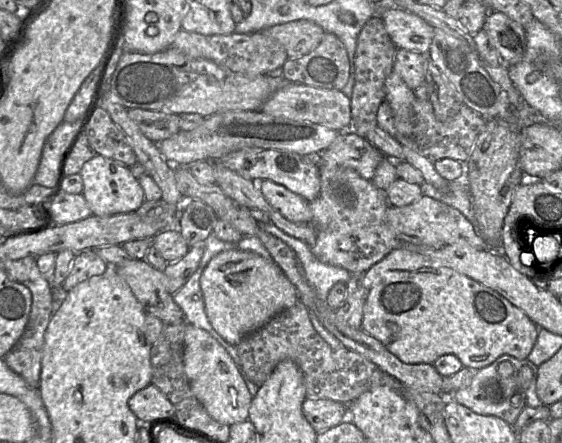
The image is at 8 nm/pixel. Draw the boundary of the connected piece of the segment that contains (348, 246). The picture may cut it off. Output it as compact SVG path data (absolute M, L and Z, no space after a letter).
M320 156L314 158L319 167L321 187L319 196L310 202L311 224L316 231L316 240L311 245L311 251L321 262L344 268L350 273L365 273L401 243L395 236L393 228L386 222L386 211L390 206L386 192L377 188L371 180L361 177L353 169L326 164Z

